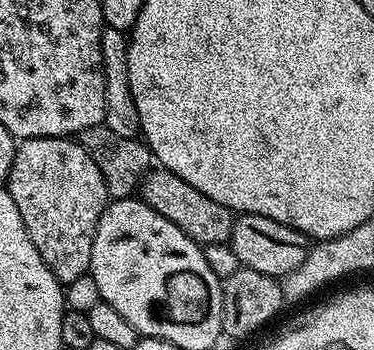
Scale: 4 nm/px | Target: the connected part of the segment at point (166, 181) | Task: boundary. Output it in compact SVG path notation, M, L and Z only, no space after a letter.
M160 167L150 169L141 183L139 197L148 203L151 211L159 211L163 219L171 219L171 223L175 223L179 231L186 233L198 245L204 247L228 242L235 220L233 210L223 207L223 203L215 203L215 199L207 199L203 191L195 191L191 183L183 183L179 175Z

